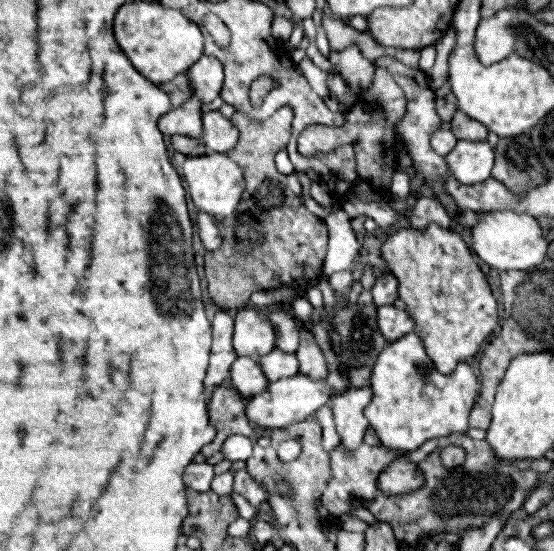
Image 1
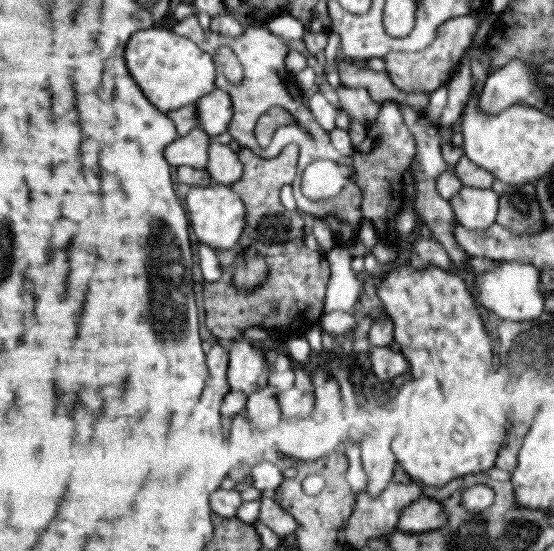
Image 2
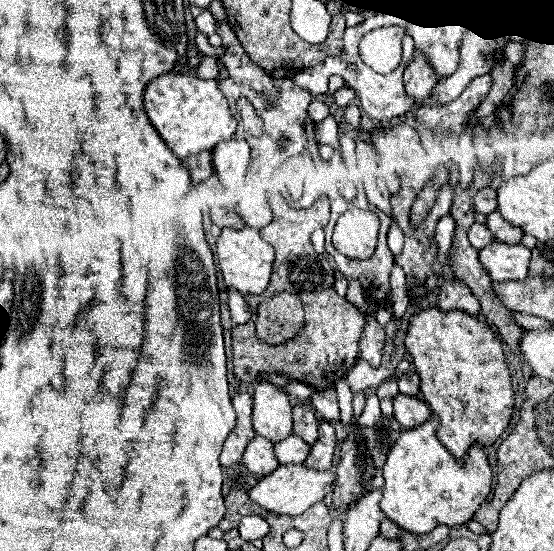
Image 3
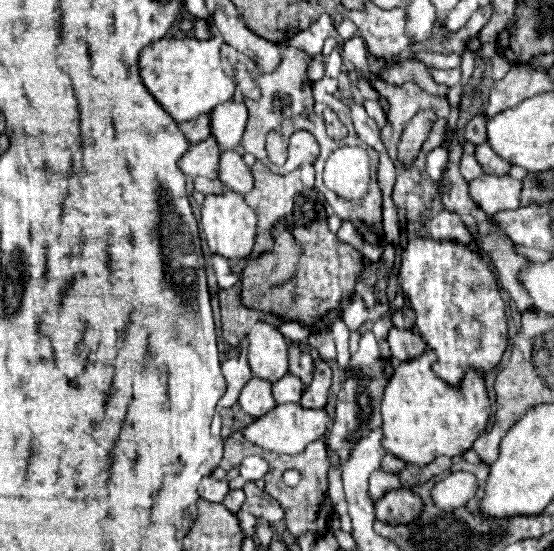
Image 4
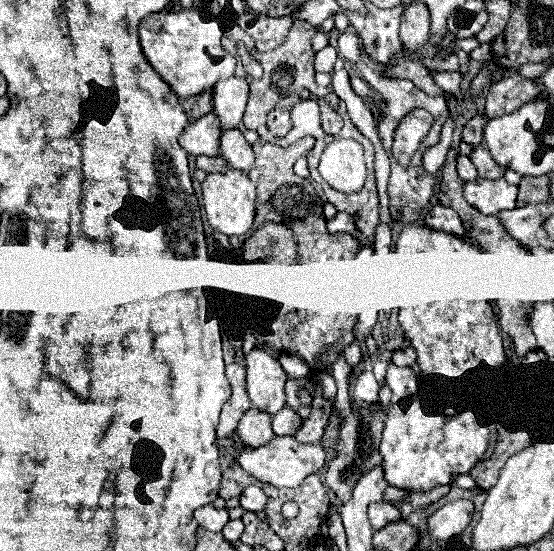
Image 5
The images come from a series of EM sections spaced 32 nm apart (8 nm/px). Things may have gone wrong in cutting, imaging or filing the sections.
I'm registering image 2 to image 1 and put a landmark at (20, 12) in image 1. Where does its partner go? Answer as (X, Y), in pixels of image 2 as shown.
(33, 34)

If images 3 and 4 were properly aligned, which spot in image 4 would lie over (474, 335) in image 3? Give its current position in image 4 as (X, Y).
(467, 268)

